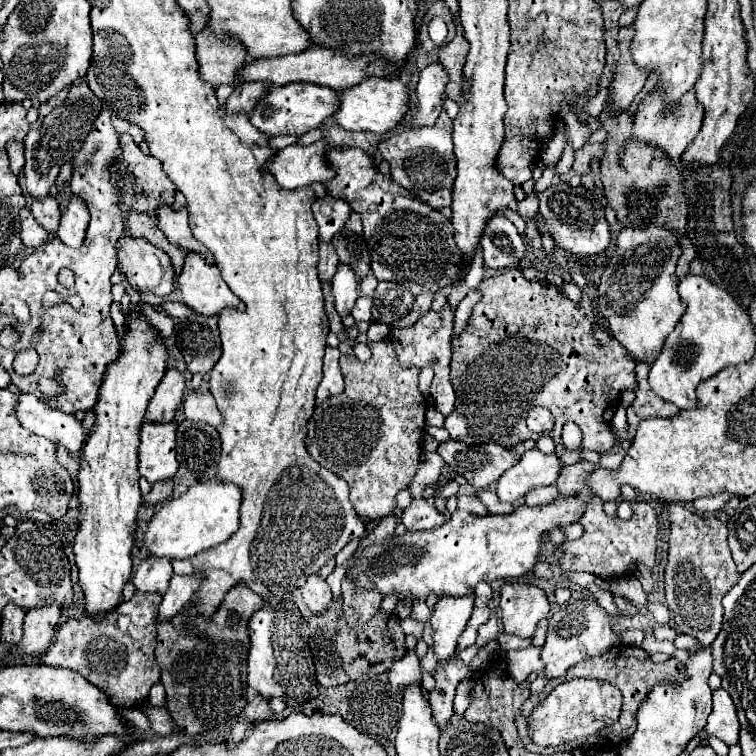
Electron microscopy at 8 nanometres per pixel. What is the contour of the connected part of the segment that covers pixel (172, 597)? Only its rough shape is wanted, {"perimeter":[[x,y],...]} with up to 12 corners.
{"perimeter":[[172,576],[156,624],[176,616],[200,586],[200,576]]}

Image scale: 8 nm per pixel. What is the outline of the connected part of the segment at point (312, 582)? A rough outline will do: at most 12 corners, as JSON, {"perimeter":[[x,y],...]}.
{"perimeter":[[318,574],[300,588],[308,612],[322,616],[332,600],[330,586]]}

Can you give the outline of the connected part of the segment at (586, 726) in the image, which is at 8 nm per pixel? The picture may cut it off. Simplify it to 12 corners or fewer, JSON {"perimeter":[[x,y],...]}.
{"perimeter":[[558,684],[528,716],[540,746],[584,740],[620,716],[620,690]]}

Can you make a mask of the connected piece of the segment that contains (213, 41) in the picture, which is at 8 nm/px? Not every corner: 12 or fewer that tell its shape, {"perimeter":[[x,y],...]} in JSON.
{"perimeter":[[208,28],[196,36],[200,78],[232,84],[246,60],[236,40],[218,40]]}

